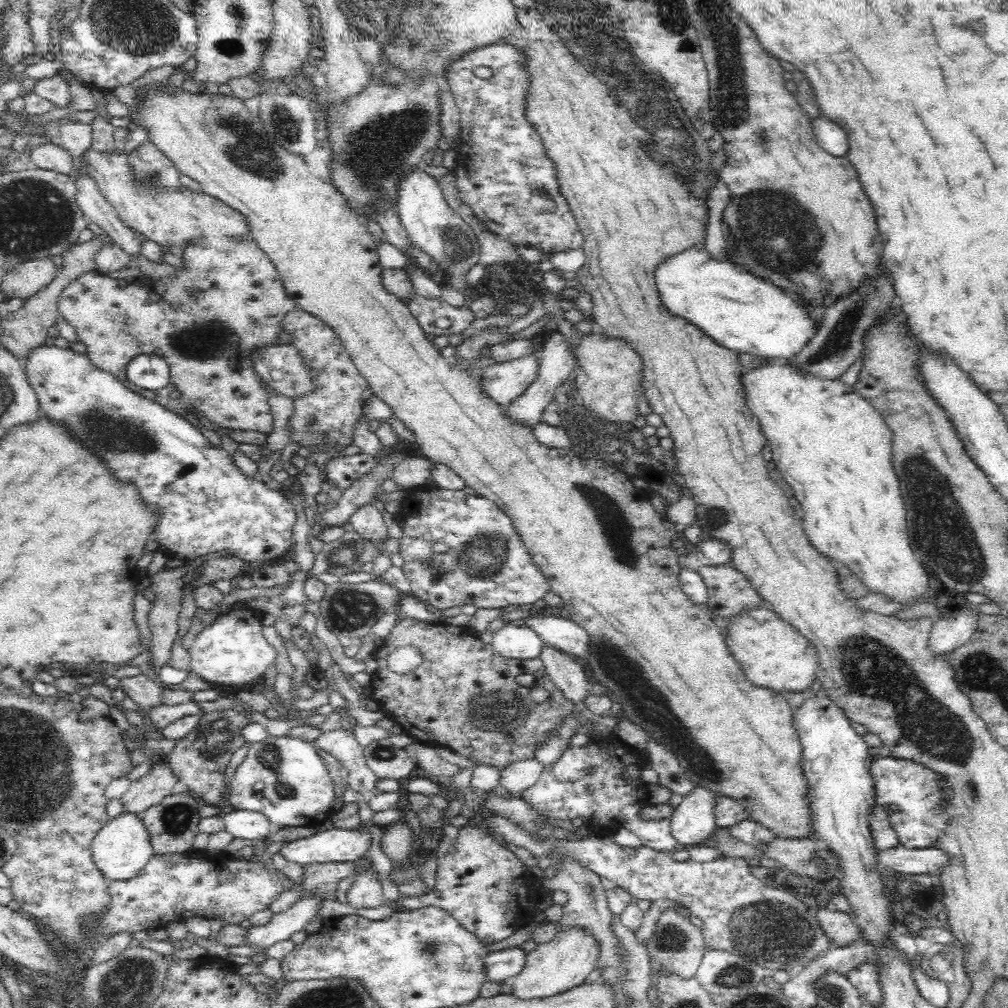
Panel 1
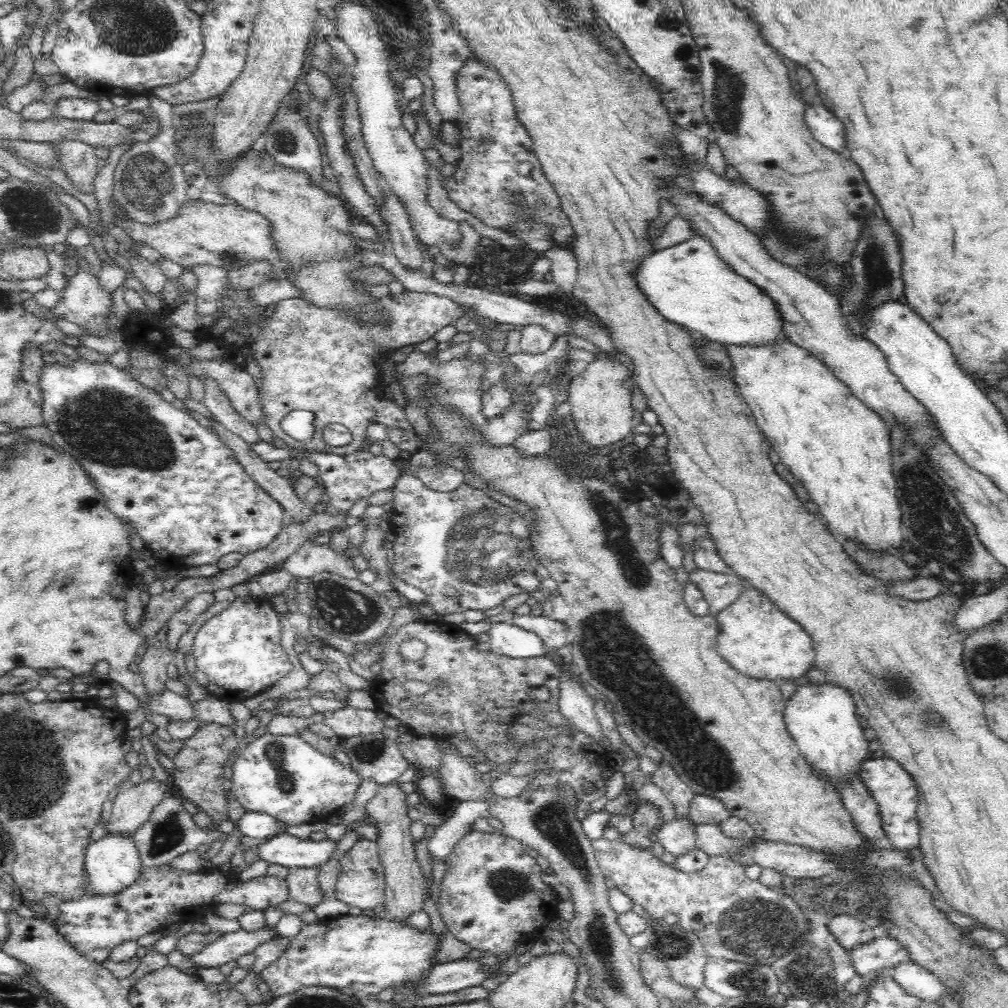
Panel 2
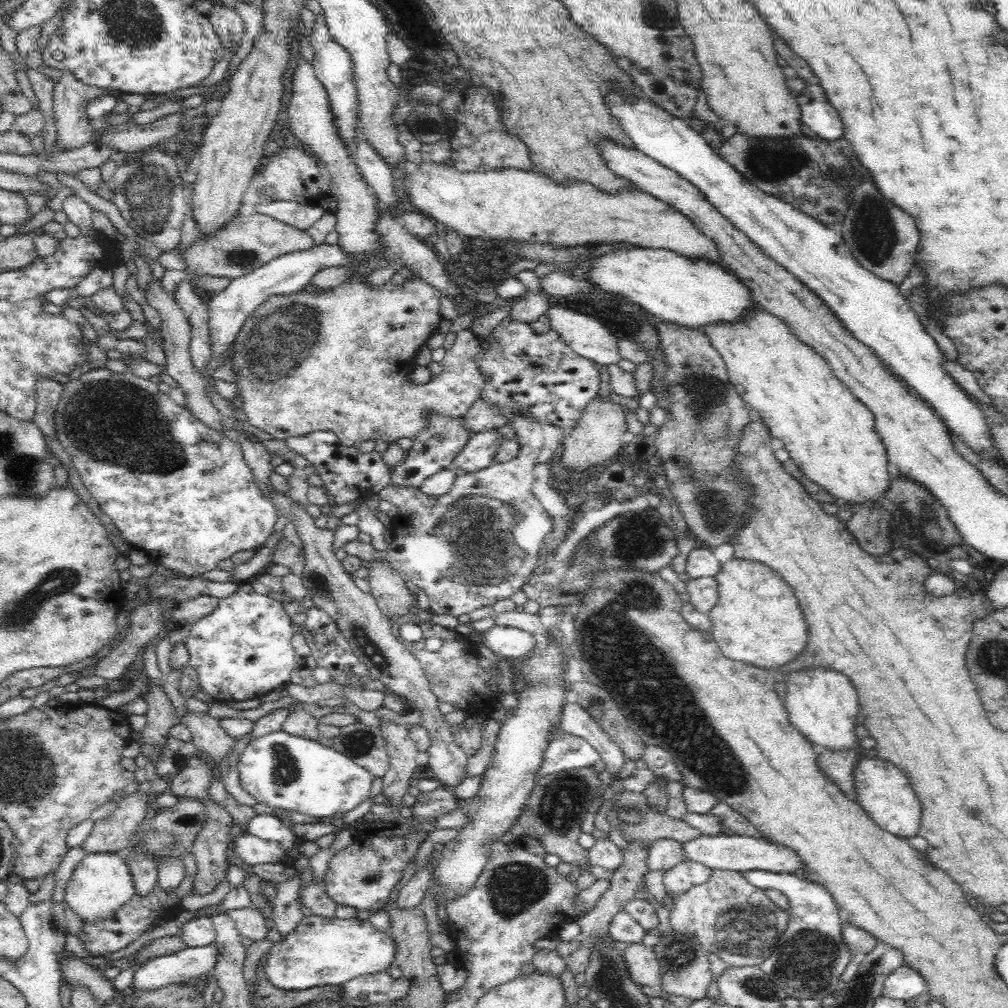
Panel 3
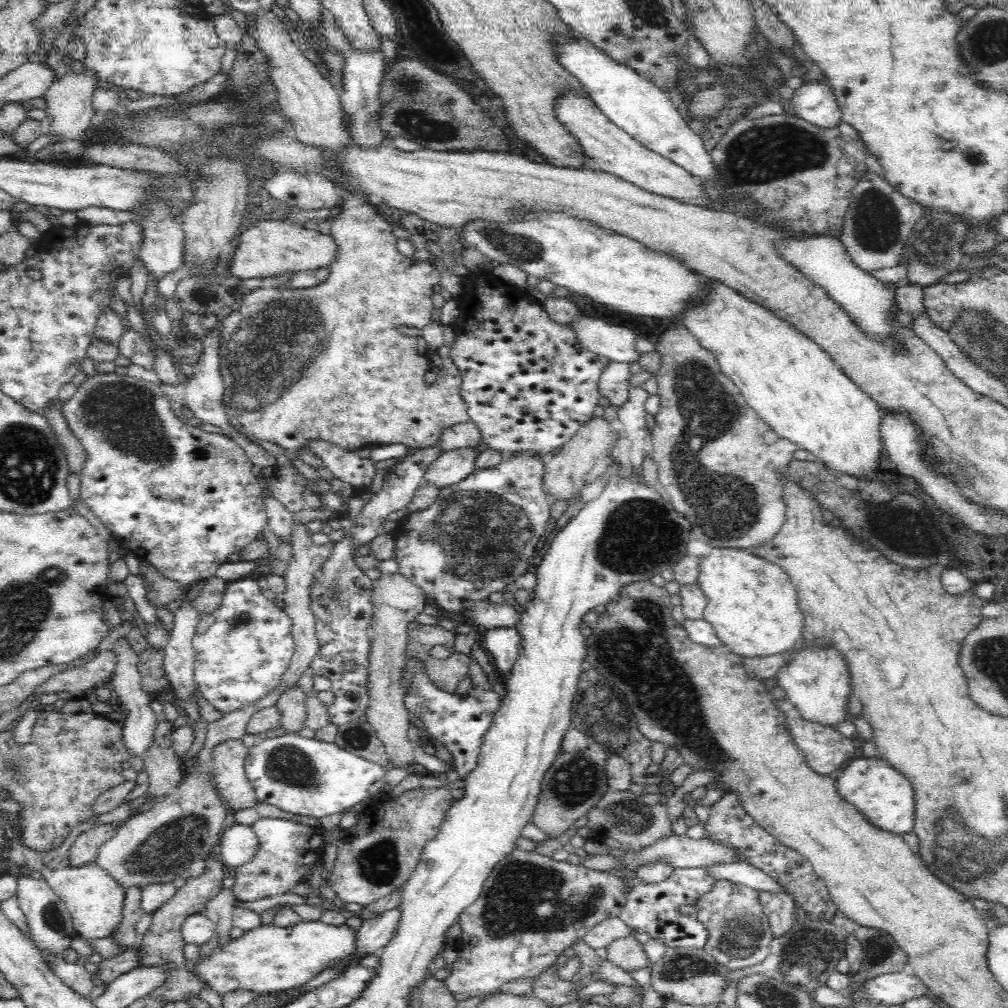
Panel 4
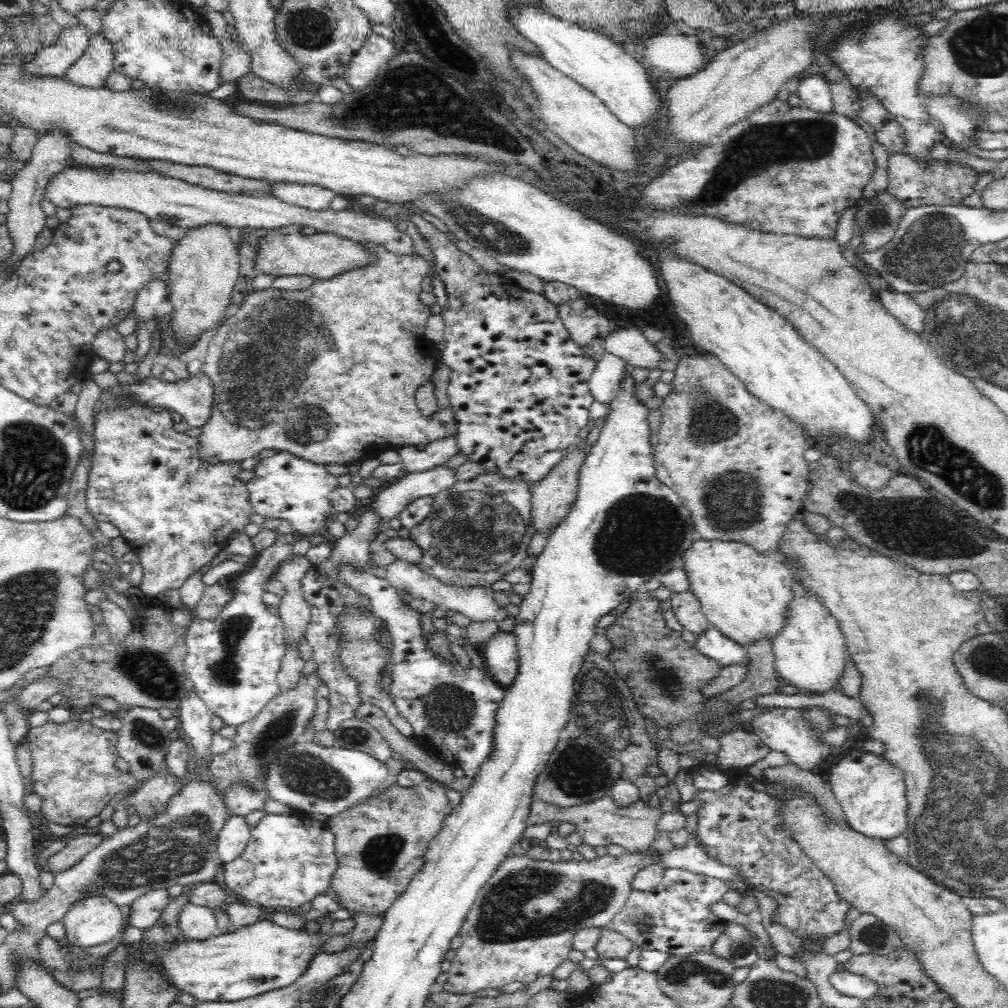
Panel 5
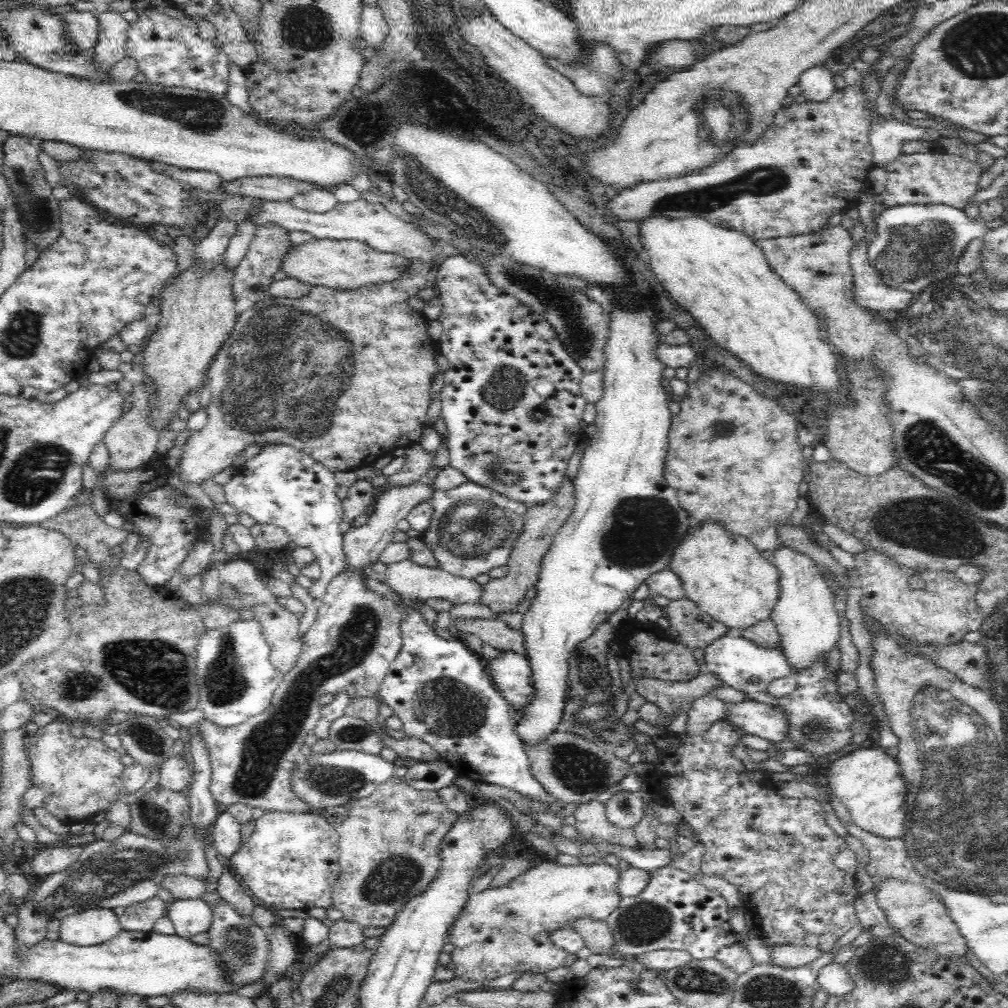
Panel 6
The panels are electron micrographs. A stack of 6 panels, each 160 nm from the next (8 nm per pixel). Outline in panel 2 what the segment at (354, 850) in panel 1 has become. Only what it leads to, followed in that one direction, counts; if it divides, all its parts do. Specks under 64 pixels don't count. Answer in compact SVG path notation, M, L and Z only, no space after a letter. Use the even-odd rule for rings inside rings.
M280 832L267 840L256 841L255 848L257 858L268 864L291 869L314 868L322 866L332 858L336 844L328 839L322 841L300 839Z

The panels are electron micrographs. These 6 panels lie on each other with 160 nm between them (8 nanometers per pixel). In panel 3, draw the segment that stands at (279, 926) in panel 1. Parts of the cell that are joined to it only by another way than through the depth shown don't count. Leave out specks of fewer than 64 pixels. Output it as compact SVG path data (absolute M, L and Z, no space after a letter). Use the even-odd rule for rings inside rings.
M216 945L184 948L174 954L158 956L140 966L130 986L134 992L160 990L170 984L186 983L190 979L203 977L212 970L218 951Z

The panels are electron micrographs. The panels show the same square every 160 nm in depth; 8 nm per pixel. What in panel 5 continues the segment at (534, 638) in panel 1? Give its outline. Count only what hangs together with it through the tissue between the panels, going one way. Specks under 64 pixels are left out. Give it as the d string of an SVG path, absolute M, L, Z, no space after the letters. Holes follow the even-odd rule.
M498 632L482 646L485 671L498 680L500 686L510 686L519 674L519 654L517 638L510 634Z

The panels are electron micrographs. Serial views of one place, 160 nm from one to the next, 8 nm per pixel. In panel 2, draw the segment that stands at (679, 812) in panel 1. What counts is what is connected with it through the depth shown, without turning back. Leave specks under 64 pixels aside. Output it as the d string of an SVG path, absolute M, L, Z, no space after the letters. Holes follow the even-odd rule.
M688 816L680 818L680 820L675 819L661 826L656 838L658 838L662 850L672 854L676 859L679 856L688 854L688 852L697 850L695 836L691 831L693 826L694 824L689 820Z

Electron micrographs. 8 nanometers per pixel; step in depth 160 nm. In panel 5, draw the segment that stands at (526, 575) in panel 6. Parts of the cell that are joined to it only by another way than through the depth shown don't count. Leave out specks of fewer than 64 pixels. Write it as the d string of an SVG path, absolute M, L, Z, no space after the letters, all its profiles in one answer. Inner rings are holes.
M591 448L584 450L571 449L569 454L565 457L565 460L562 461L561 464L558 464L544 480L530 487L534 535L544 534L544 532L548 532L548 534L554 533L554 528L557 528L570 512L572 504L574 504L577 497L580 468L585 456L588 456L590 449Z

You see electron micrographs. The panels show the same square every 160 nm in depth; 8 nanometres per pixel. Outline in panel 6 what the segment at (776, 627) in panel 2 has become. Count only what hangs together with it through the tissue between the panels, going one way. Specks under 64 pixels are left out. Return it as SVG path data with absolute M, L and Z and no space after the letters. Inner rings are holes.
M716 520L700 521L681 536L667 566L682 583L685 597L712 618L739 633L759 620L770 619L779 599L778 573L748 539L728 531Z

